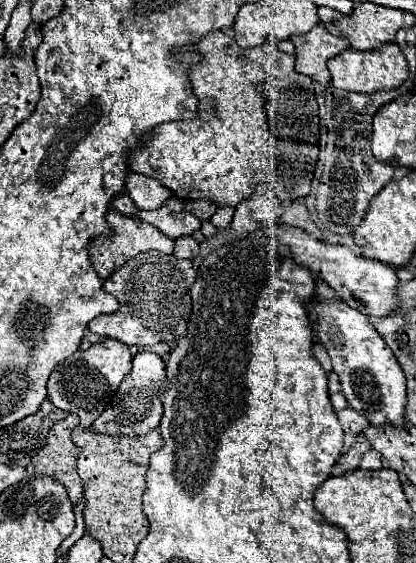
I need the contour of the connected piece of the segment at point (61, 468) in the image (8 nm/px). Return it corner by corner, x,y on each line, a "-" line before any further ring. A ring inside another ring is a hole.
68,414
64,422
58,422
48,432
46,446
34,456
32,466
36,476
52,476
62,482
68,490
70,502
76,502
82,496
82,482
76,472
76,446
72,446
70,432
72,426
78,426
80,420
76,414

